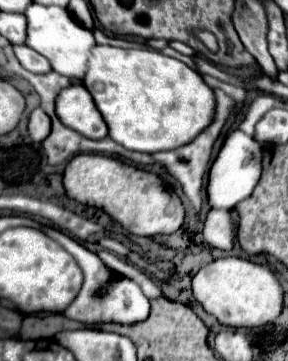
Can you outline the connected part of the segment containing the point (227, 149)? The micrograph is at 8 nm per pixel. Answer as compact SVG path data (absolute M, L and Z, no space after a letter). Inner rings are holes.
M240 129L230 131L224 137L224 143L210 167L208 173L208 185L206 185L206 195L208 195L208 205L210 209L234 209L240 201L250 197L254 191L258 179L260 179L260 159L262 159L262 147L248 135L244 135Z

